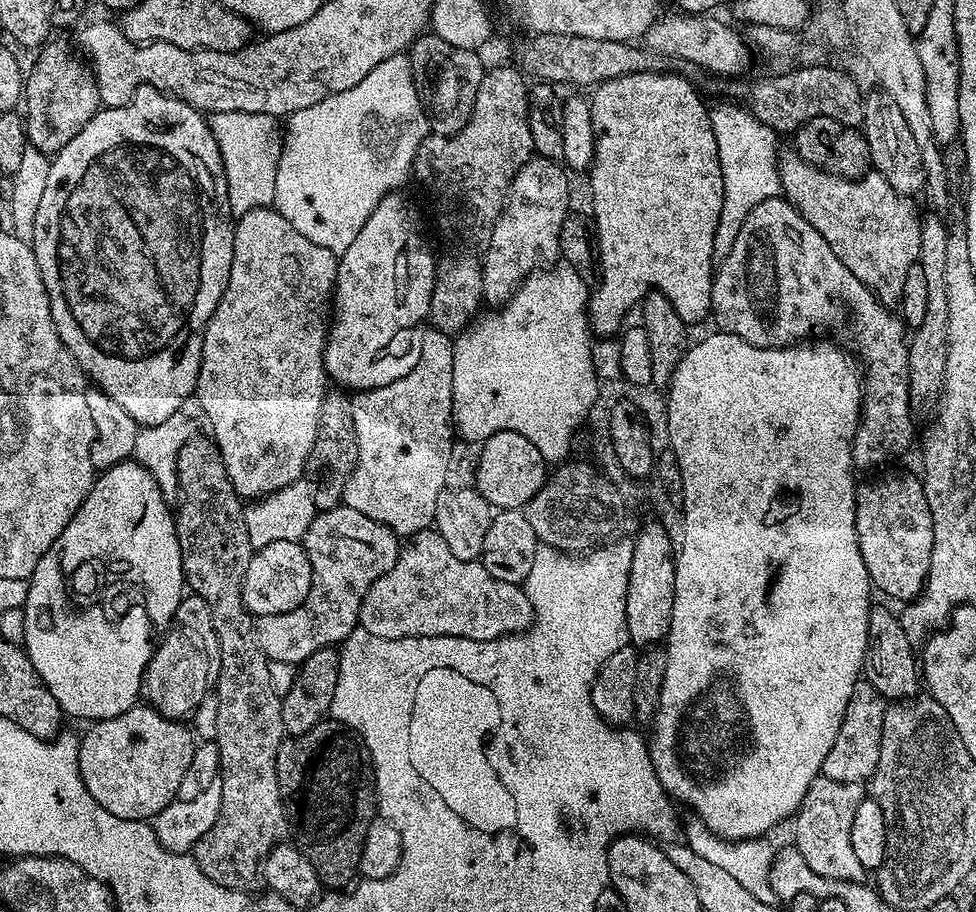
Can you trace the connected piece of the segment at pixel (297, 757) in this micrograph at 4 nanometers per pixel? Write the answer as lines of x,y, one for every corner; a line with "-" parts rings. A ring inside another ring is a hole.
325,719
306,734
280,745
276,773
281,793
293,792
290,804
296,807
297,820
294,843
314,866
321,885
328,890
351,885
360,870
366,830
378,816
374,769
361,741
347,727

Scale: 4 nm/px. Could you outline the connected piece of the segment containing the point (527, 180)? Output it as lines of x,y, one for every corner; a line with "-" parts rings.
533,155
516,172
512,185
508,188
508,198
500,212
498,222
490,234
488,250
482,257
482,293
483,299
499,305
515,289
516,285
528,275
545,266
551,265
560,254
560,231
562,222
570,214
568,208
568,176
569,173
555,160
547,160
545,156

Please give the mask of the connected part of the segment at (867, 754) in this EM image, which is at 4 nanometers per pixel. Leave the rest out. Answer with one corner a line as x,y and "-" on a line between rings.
861,678
854,686
854,694
850,694
850,702
846,702
846,714
842,718
842,726
838,726
838,738
834,738
834,746
830,746
830,754
826,754
823,775
834,782
867,781
878,766
878,754
882,750
882,726
884,725
884,695
874,690
867,678

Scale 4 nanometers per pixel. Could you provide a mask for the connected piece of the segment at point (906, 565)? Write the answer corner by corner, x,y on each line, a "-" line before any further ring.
892,472
856,489
855,528
859,538
859,550
873,587
896,600
910,602
918,597
928,578
930,554
933,552
933,519
926,502
923,481
906,472

